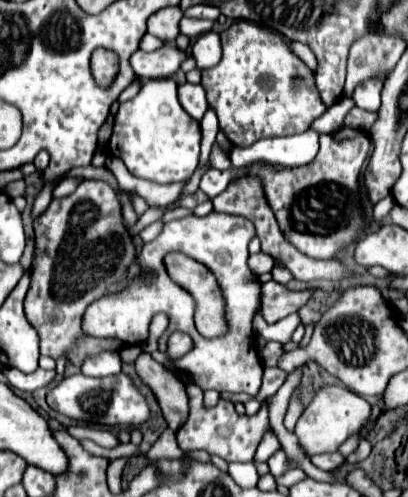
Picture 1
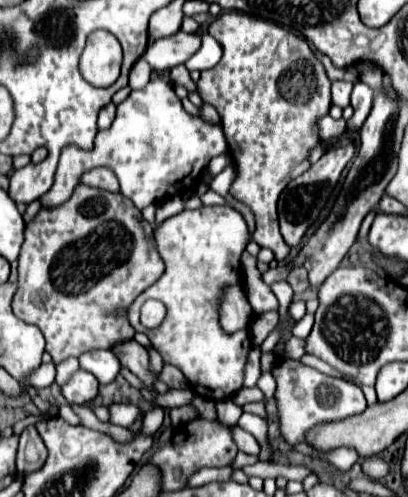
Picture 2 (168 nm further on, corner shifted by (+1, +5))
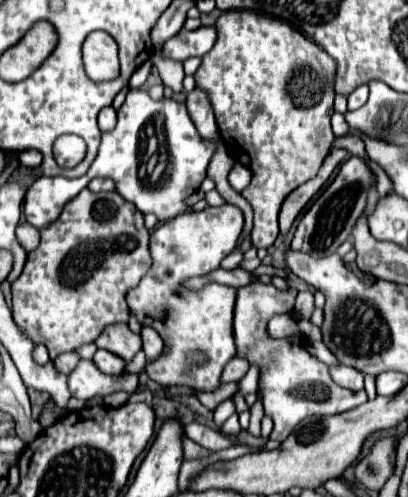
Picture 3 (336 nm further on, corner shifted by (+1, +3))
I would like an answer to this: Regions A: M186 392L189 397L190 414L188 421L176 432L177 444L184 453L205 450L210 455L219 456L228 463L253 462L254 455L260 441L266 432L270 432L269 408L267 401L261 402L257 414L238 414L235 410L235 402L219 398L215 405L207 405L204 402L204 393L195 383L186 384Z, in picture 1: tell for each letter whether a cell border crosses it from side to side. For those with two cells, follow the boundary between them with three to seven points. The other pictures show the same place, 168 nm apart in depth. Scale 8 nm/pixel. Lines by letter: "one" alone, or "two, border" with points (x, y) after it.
A: one

